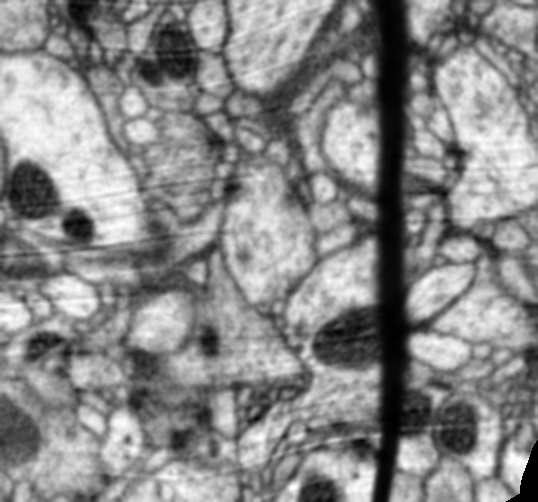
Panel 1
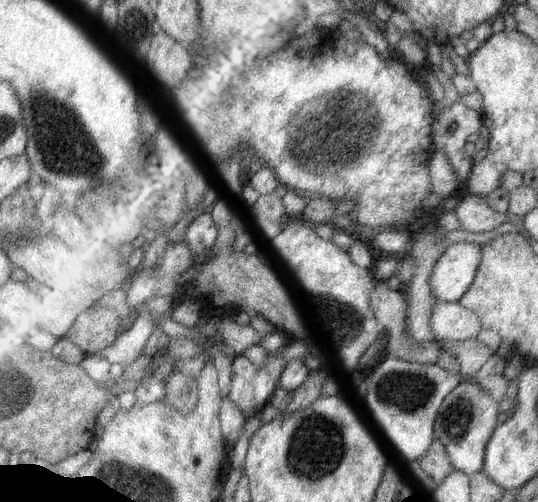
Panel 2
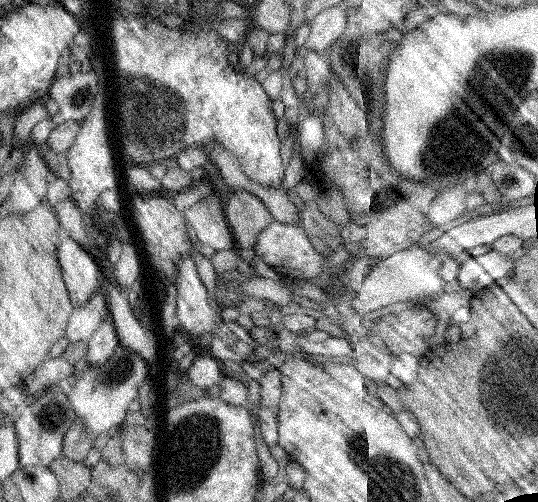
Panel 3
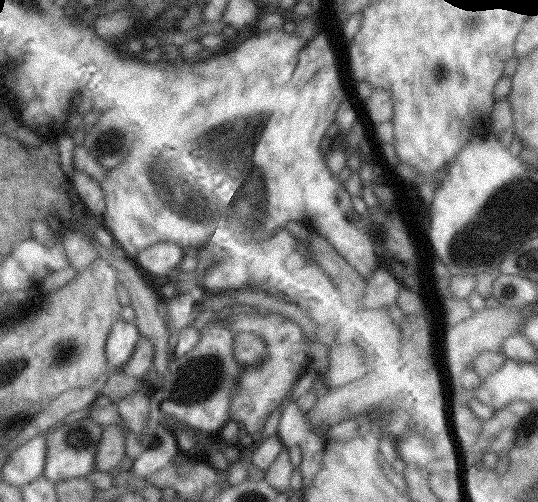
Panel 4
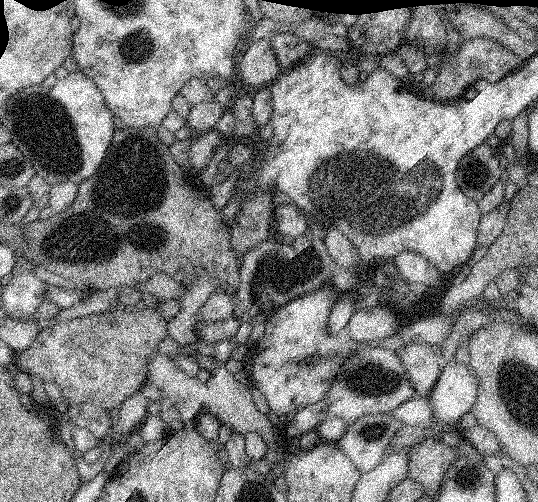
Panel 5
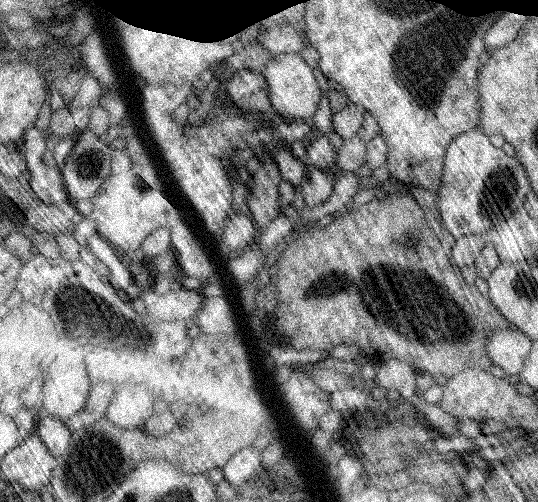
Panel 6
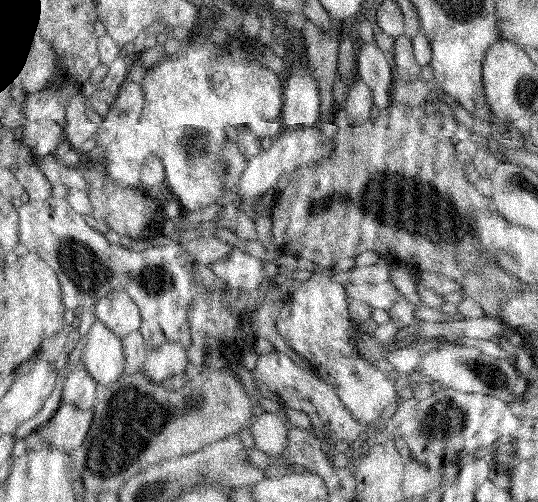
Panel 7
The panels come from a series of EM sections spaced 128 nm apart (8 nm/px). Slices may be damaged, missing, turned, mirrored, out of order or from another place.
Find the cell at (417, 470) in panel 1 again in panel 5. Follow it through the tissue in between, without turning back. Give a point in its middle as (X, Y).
(367, 435)

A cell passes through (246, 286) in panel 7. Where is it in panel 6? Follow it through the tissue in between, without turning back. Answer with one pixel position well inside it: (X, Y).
(218, 317)

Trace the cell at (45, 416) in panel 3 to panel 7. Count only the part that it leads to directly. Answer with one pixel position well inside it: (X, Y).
(65, 427)

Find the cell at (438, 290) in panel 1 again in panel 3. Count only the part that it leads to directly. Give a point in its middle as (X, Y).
(80, 277)

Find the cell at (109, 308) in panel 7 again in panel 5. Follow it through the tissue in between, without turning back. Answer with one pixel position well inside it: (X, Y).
(367, 383)

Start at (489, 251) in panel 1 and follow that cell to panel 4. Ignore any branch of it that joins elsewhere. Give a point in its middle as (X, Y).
(14, 371)

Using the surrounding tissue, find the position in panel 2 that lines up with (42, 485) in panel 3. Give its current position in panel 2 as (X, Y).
(454, 489)

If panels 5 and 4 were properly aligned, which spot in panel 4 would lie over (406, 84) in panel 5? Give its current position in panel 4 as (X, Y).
(237, 40)

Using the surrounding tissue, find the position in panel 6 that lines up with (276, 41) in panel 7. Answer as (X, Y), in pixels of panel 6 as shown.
(223, 146)

